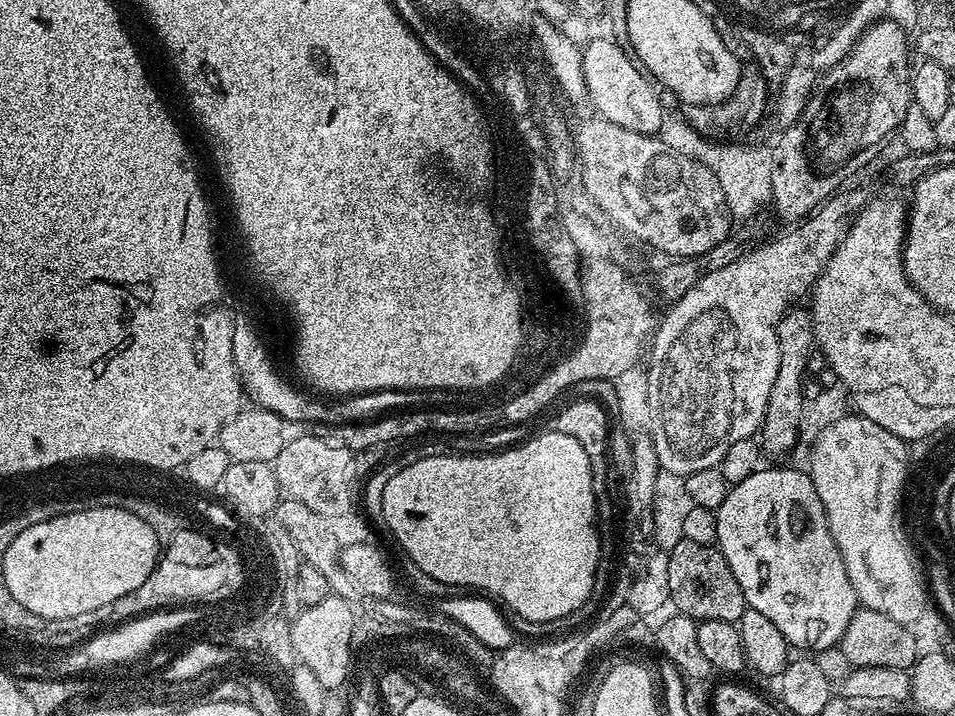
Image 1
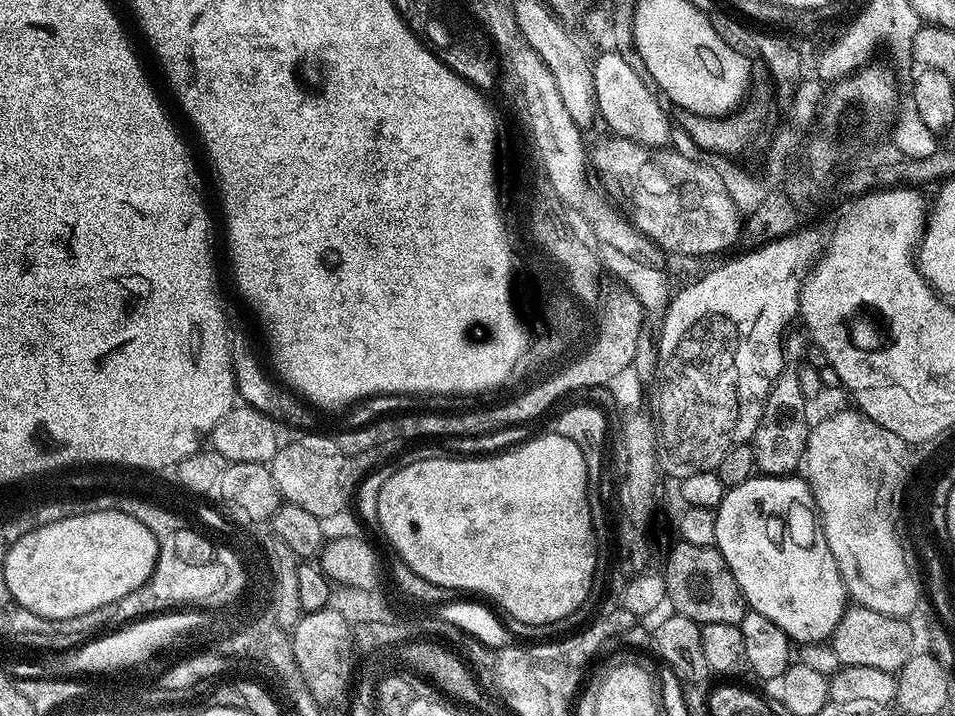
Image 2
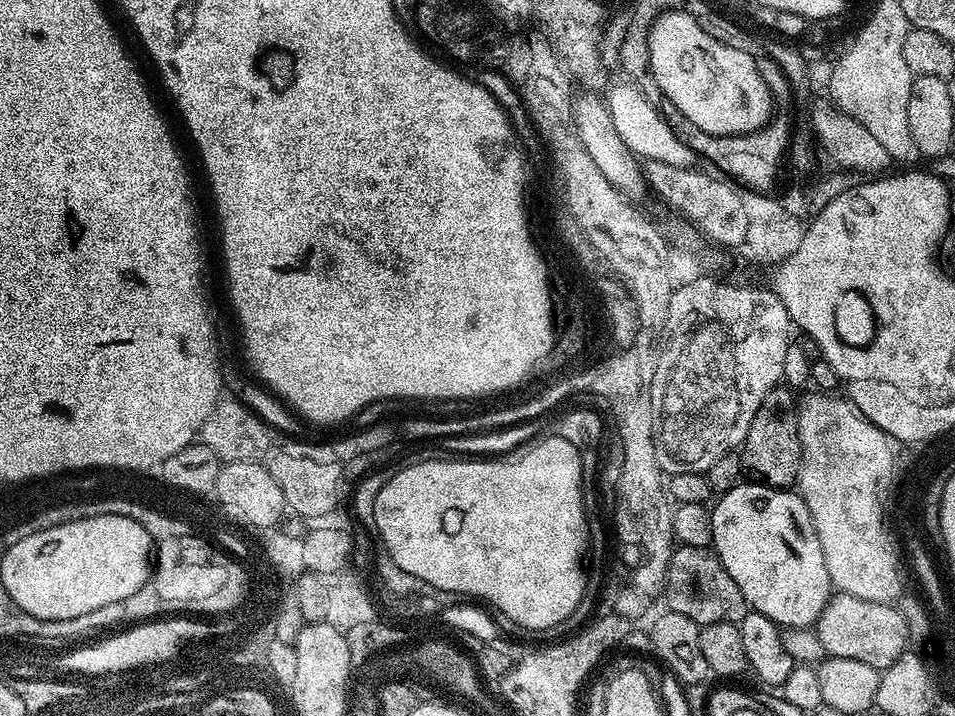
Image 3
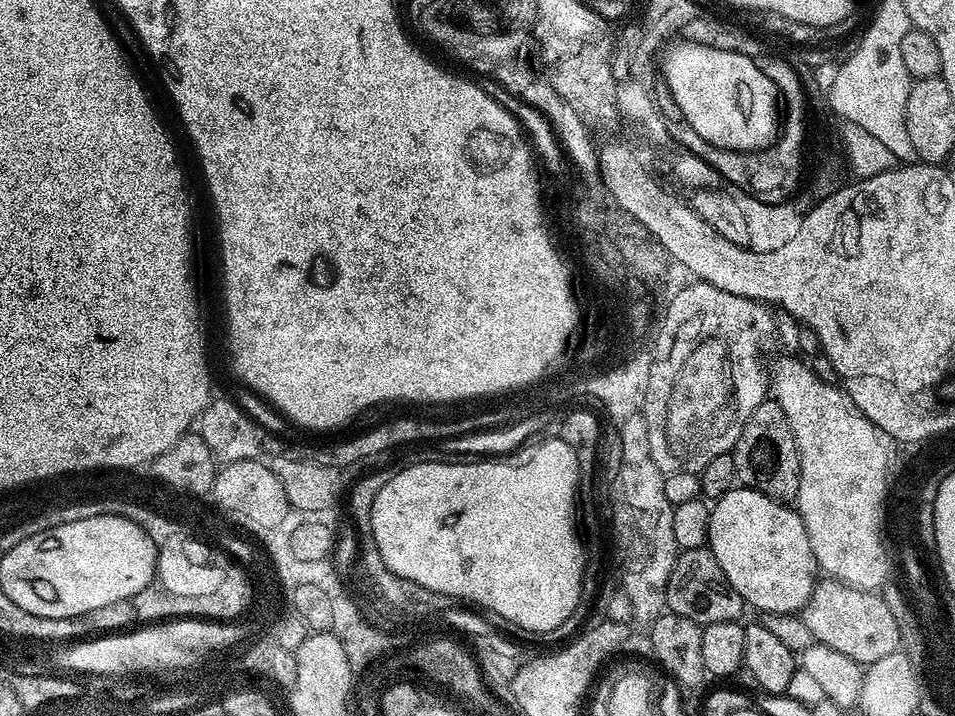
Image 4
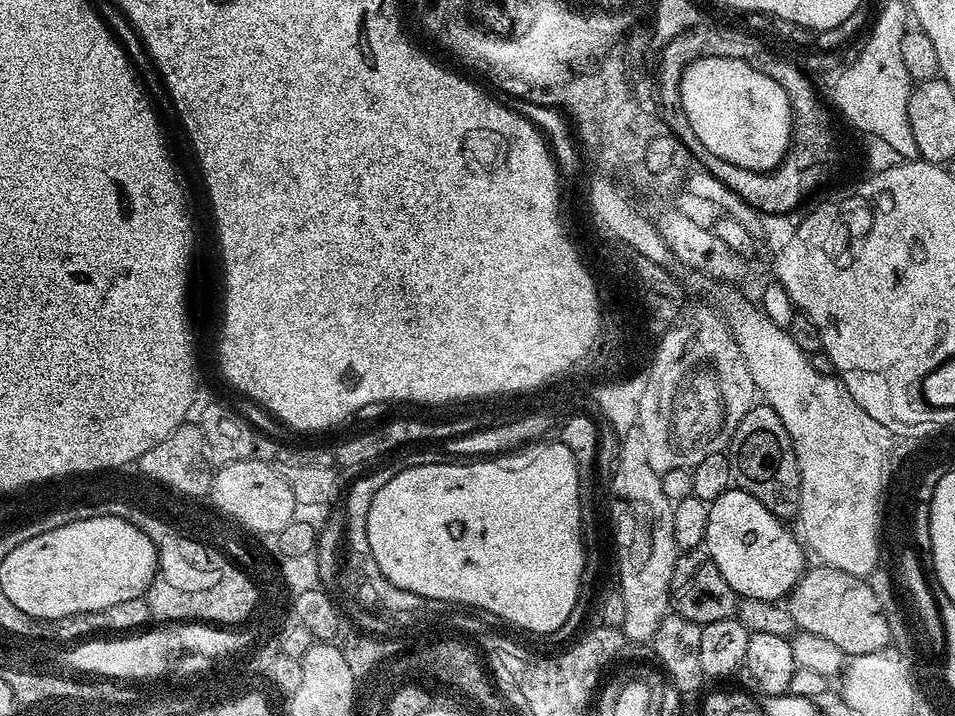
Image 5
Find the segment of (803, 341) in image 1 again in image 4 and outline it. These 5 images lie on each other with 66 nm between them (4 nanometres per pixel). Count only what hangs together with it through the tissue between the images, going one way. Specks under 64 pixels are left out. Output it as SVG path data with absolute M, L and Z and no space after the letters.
M764 399L746 420L731 455L737 481L743 487L758 489L772 500L788 502L795 499L800 485L800 455L785 411L775 400Z

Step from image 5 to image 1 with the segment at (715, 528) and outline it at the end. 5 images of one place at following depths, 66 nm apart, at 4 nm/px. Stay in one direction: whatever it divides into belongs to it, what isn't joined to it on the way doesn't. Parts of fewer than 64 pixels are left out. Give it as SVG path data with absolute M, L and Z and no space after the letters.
M761 467L760 471L750 474L746 482L731 485L726 502L722 502L715 513L718 522L716 544L726 562L730 562L738 586L742 586L745 605L766 614L766 618L782 630L793 649L812 648L819 640L821 649L837 647L856 612L858 601L846 570L844 553L840 552L832 537L811 475L796 468Z

